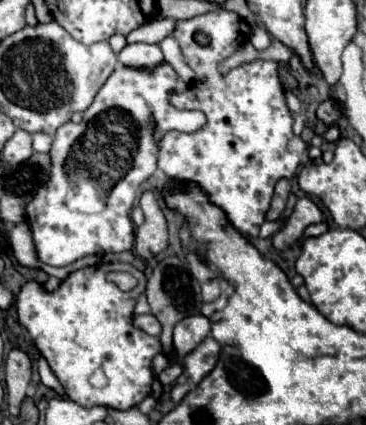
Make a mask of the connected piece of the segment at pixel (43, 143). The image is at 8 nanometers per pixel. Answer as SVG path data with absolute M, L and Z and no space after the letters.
M43 132L33 134L33 150L35 152L49 152L51 150L51 142L53 142L53 138L49 134L43 134Z

